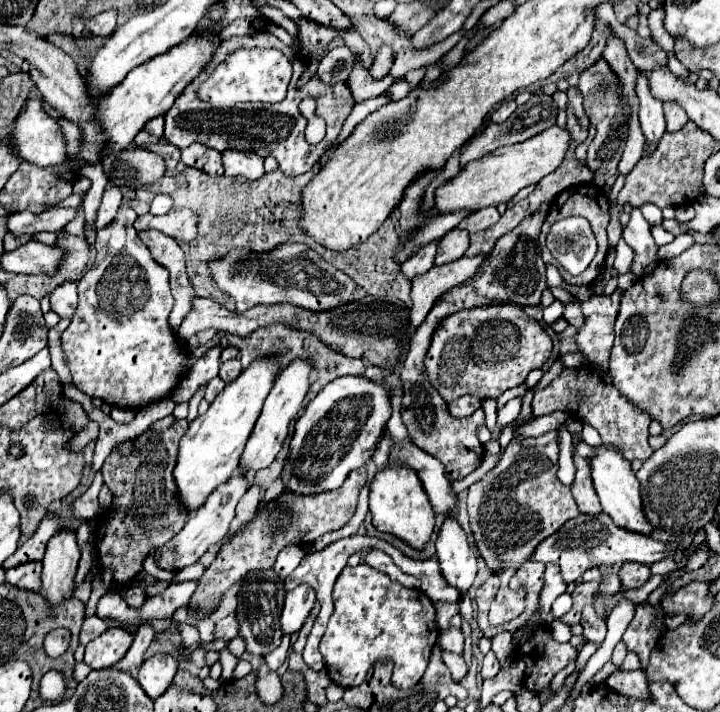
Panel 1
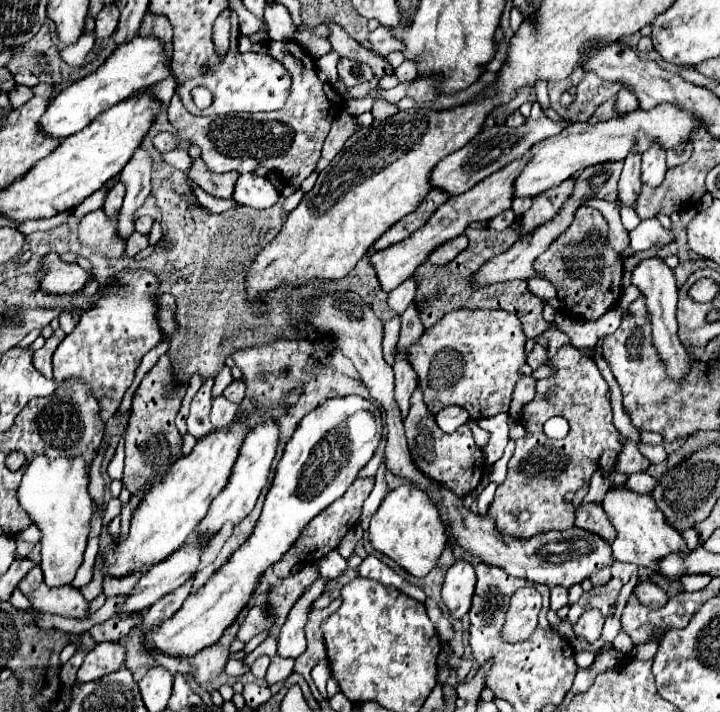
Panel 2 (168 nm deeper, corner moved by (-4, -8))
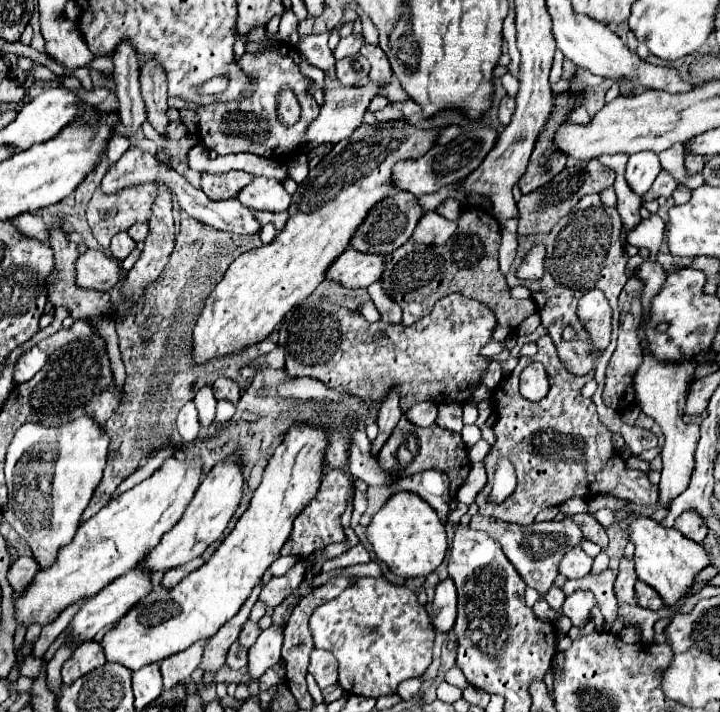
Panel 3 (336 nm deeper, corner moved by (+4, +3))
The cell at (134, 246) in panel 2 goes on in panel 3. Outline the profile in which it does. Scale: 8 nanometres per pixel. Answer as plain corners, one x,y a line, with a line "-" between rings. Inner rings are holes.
122,231
122,233
116,233
116,235
112,237
110,251
112,251
112,255
114,255
116,259
124,259
134,247
136,247
136,241
134,241
126,231

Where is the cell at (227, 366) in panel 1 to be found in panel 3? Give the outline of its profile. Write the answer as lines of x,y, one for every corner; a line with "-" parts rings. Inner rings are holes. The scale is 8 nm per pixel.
218,377
218,381
214,383
214,397
216,399
228,399
232,403
238,403
240,387
238,387
236,381
232,381
228,377

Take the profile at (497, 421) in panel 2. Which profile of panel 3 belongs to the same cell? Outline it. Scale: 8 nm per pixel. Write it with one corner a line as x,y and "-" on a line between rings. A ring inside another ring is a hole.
472,445
470,449
468,449
468,455
470,455
470,461
472,463
478,463
478,461
484,461
484,457
488,455
488,451
490,451
490,445

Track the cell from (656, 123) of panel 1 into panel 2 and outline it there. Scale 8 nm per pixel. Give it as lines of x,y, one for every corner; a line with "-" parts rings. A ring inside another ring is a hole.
652,146
642,154
642,182
650,188
662,184
666,174
666,152
660,146

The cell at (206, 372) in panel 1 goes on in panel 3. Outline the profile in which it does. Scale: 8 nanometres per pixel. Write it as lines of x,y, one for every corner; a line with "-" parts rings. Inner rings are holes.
188,401
180,413
178,413
178,433
182,435
184,441
194,441
200,433
200,421
198,421
198,411
194,401

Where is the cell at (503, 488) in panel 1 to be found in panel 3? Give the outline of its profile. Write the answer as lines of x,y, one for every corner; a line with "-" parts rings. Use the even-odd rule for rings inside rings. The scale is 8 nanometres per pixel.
544,335
538,339
538,353
534,357
520,357
516,369
508,375
508,379
496,385
496,389
492,391
492,403
498,417
494,425
496,445
492,453
484,459
488,483
476,497
480,513
510,523
530,525
540,511
552,505
560,505
572,495
588,497
594,493
610,493
618,499
630,499
638,505
656,503
658,487
648,481
646,473
628,469
624,461
606,461
606,455
614,453
610,443
610,431
606,429
606,425
600,423
594,401
580,393
586,381
586,375
578,377
564,369
552,337
-
532,361
540,361
550,377
550,391
538,403
524,399
518,389
518,377
522,369
-
502,459
514,463
520,479
516,491
506,501
492,503
490,491
494,481
494,467

